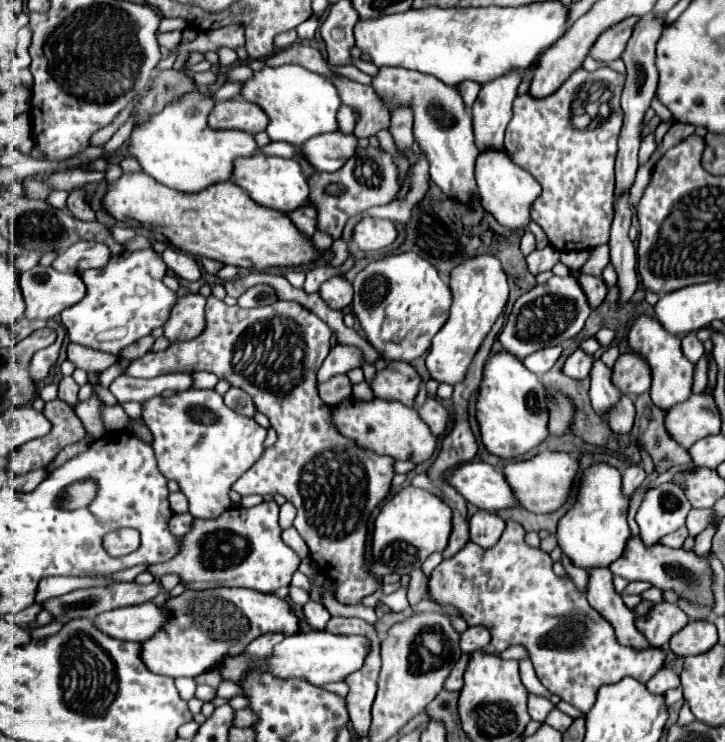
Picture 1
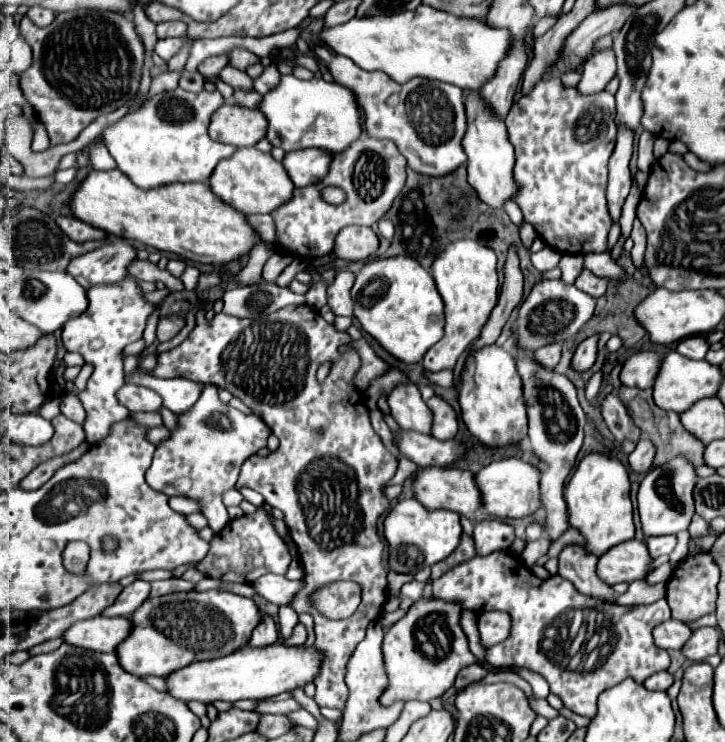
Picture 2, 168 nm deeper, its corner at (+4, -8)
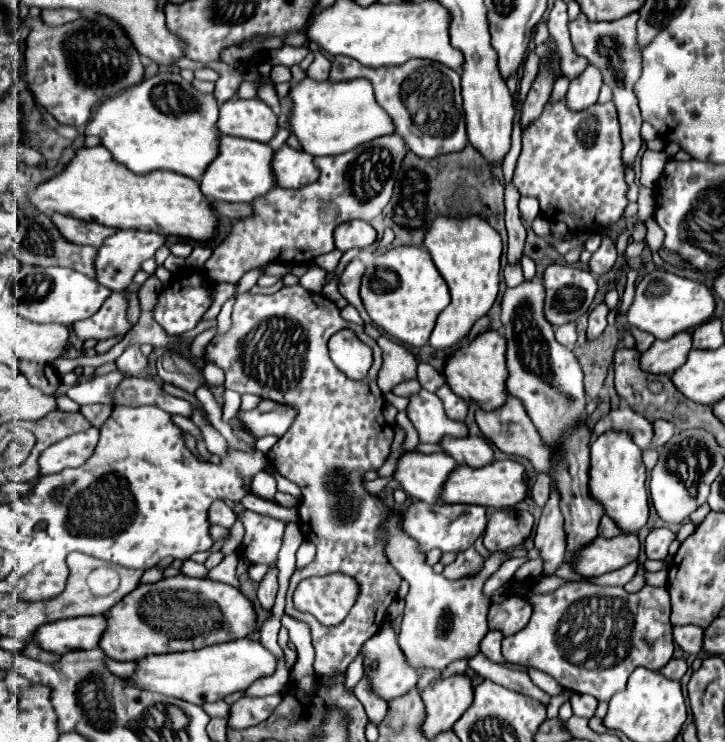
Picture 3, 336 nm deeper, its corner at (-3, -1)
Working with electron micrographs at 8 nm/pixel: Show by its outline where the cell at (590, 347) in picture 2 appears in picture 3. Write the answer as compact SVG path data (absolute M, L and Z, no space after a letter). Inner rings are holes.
M604 301L592 309L592 313L588 315L588 337L596 337L604 331L606 315L608 315L608 307Z

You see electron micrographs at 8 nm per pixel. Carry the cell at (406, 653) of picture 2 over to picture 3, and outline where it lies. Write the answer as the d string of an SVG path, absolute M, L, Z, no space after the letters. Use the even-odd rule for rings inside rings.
M390 509L390 515L382 523L382 531L386 535L384 555L388 557L390 565L400 573L400 577L406 579L410 585L406 595L404 619L398 635L398 643L408 663L414 669L444 669L456 659L476 655L480 641L488 633L486 615L490 609L490 599L482 593L482 585L504 563L504 553L492 553L492 557L484 563L478 575L464 577L460 581L448 581L444 575L432 571L418 541L414 541L402 531L402 515L398 511Z

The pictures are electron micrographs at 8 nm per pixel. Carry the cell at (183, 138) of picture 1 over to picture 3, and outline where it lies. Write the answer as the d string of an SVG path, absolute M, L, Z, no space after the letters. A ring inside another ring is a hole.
M160 71L122 93L98 103L86 135L94 135L112 153L112 159L134 173L168 169L198 179L218 155L214 95L204 95L186 83L176 71Z

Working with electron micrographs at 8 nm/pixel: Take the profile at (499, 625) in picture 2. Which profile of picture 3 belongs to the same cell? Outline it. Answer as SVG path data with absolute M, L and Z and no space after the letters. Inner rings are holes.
M510 595L502 603L494 603L488 613L488 625L490 629L498 629L504 635L518 633L532 617L532 605L520 597L520 595Z

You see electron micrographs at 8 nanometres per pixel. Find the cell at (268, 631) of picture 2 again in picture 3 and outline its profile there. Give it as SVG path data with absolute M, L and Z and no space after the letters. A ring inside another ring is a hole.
M272 563L268 573L264 575L264 579L260 581L260 587L258 587L258 599L266 611L272 609L276 593L278 593L278 565Z

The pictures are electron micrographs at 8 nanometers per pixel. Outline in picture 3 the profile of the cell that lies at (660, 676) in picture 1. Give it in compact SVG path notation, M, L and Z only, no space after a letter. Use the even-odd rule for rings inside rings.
M670 659L668 665L660 669L660 673L666 675L668 679L682 679L682 675L686 673L686 669L688 669L686 659Z

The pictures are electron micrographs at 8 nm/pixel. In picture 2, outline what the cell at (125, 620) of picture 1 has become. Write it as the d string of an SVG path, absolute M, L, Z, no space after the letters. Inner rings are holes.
M95 616L85 622L77 622L77 626L69 628L65 634L65 642L97 652L115 652L117 646L131 634L133 622L131 618L105 618Z

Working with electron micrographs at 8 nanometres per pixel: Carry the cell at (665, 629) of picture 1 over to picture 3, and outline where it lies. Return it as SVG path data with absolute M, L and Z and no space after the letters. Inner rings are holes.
M684 625L684 627L674 627L674 641L690 655L698 655L702 651L702 639L704 639L704 629Z

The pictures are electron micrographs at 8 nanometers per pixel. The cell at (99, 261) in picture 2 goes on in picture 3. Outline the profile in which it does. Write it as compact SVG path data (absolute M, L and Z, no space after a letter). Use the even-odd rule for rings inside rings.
M126 229L126 231L116 231L112 237L104 241L104 247L98 249L96 257L96 279L104 285L110 287L112 291L122 291L128 289L132 283L134 273L140 269L142 261L154 257L154 253L164 245L166 237L154 231L138 231L138 229Z

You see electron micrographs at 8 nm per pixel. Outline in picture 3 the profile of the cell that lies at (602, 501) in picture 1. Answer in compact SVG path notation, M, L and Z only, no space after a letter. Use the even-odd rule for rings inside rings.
M606 431L592 441L592 467L590 467L590 491L604 503L606 515L612 517L622 531L638 533L648 521L648 493L646 493L646 469L642 463L642 449L632 441L628 431Z

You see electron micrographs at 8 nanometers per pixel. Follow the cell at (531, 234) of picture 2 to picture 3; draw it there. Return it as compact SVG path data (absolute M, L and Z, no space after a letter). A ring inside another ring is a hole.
M520 197L520 213L526 223L532 223L534 217L540 213L536 197Z

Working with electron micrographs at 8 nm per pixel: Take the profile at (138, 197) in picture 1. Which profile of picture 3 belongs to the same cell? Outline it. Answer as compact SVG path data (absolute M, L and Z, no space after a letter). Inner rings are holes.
M102 145L78 149L76 155L70 159L70 163L52 179L36 185L30 191L28 199L40 213L58 211L82 221L96 221L106 227L160 231L162 235L180 235L196 241L208 241L216 233L216 221L218 221L210 201L202 195L198 181L184 179L184 175L176 175L174 171L150 171L144 175L136 175L126 167L116 167L116 163L108 159L108 151Z

